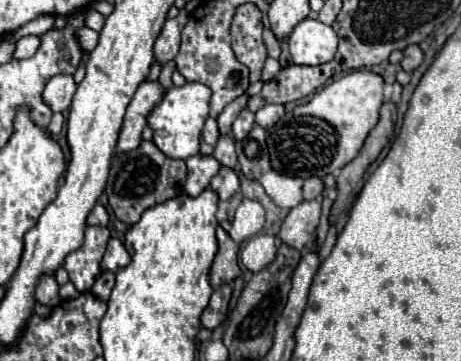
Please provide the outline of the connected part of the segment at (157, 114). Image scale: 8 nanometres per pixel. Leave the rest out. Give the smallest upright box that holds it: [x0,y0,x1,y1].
[148,83,212,159]

